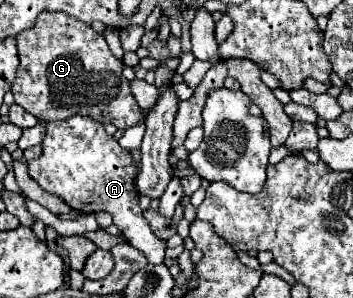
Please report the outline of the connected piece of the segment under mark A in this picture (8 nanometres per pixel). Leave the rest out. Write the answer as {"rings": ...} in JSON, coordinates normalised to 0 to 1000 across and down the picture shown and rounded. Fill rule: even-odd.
{"rings":[[[210,389],[176,409],[136,409],[130,430],[119,517],[79,544],[85,597],[136,651],[176,664],[215,711],[306,711],[368,826],[397,839],[425,886],[459,886],[470,812],[442,799],[391,691],[391,564],[374,517],[323,456],[300,450],[295,423],[266,396]]]}

